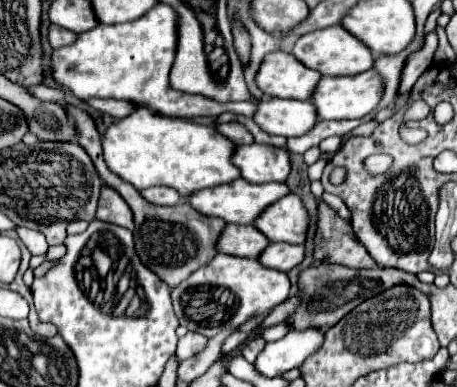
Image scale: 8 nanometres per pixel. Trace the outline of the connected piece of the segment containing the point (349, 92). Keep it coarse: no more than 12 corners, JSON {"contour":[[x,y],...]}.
{"contour":[[374,69],[322,77],[310,95],[318,119],[360,119],[380,101]]}

